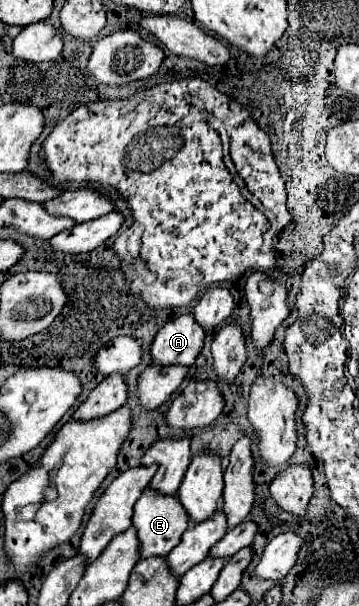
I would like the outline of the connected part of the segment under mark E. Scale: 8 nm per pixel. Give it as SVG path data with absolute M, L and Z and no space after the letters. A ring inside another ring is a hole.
M146 487L142 497L138 499L134 507L134 527L138 529L138 539L140 539L140 551L142 559L152 557L152 555L168 555L182 539L182 533L188 529L190 519L188 513L184 511L180 499L176 495L162 495L158 491L152 491L152 487Z

